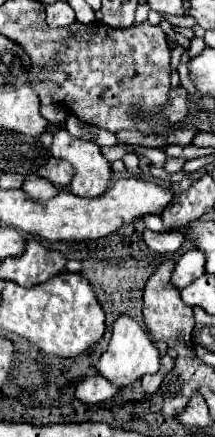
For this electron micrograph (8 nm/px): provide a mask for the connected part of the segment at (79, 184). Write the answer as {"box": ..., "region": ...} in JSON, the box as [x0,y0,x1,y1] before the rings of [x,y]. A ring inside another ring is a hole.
{"box":[50,129,112,199],"region":[[[60,129],[54,135],[50,151],[54,157],[74,165],[76,177],[70,183],[70,191],[74,195],[96,199],[108,189],[108,183],[112,181],[112,169],[96,143],[76,139],[66,129]]]}

